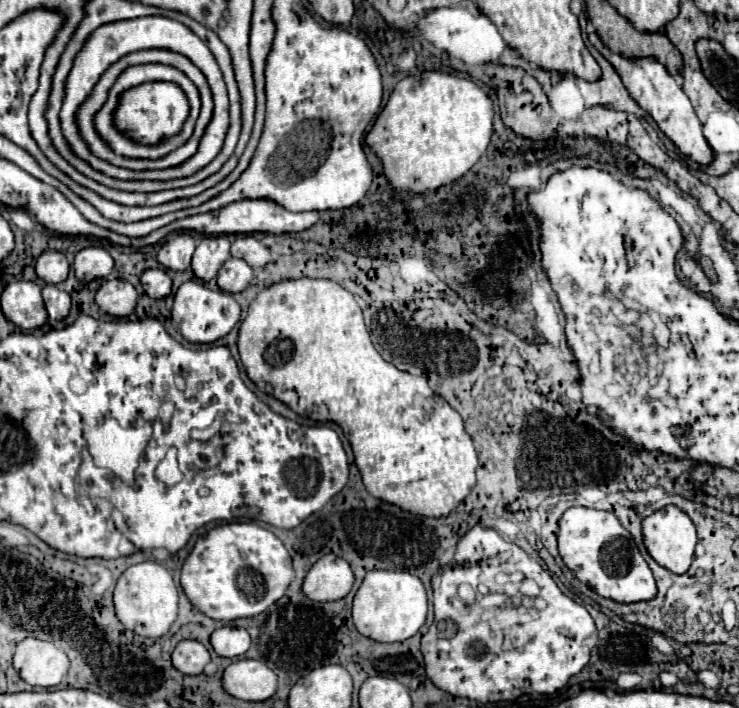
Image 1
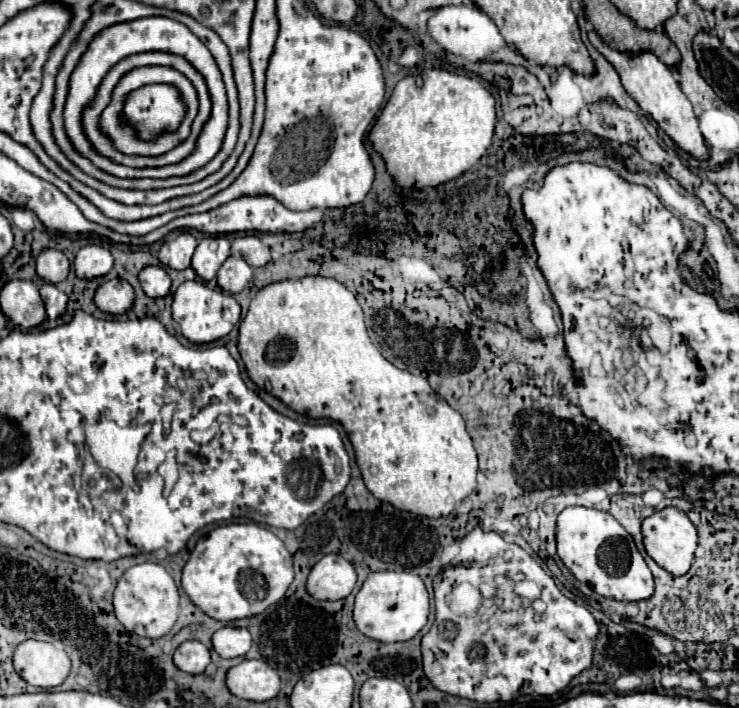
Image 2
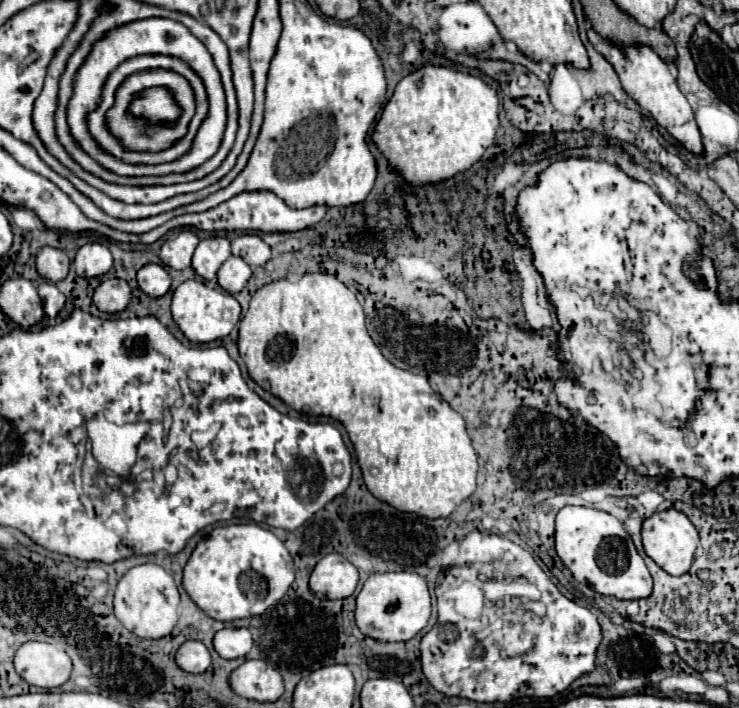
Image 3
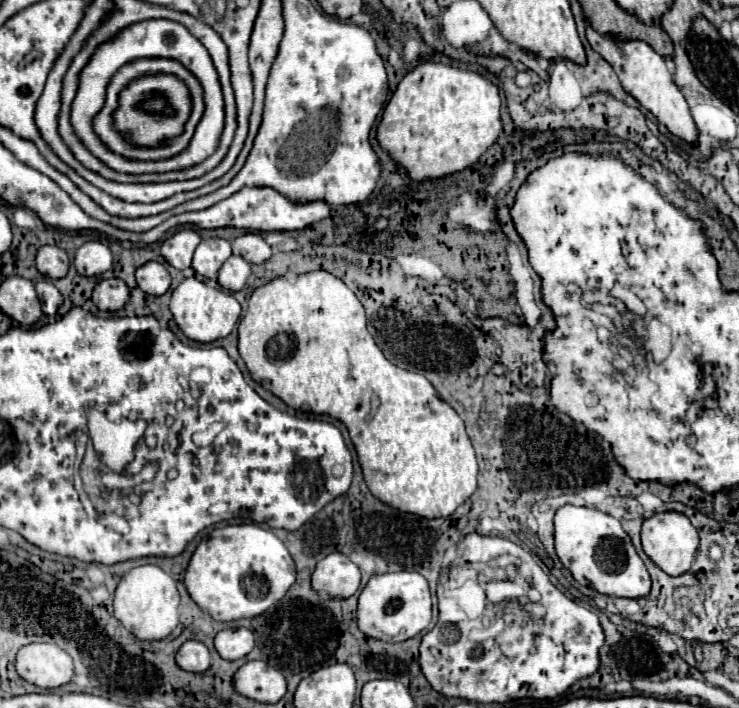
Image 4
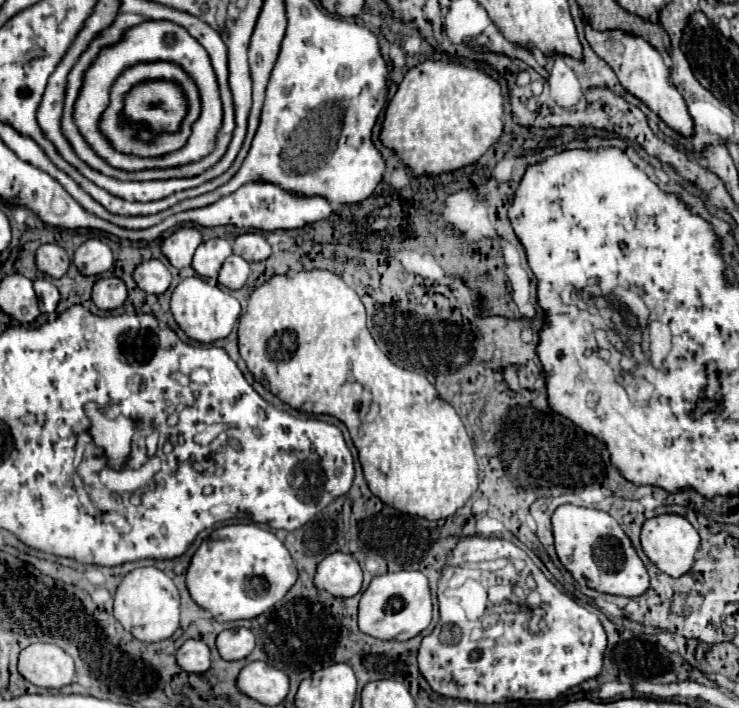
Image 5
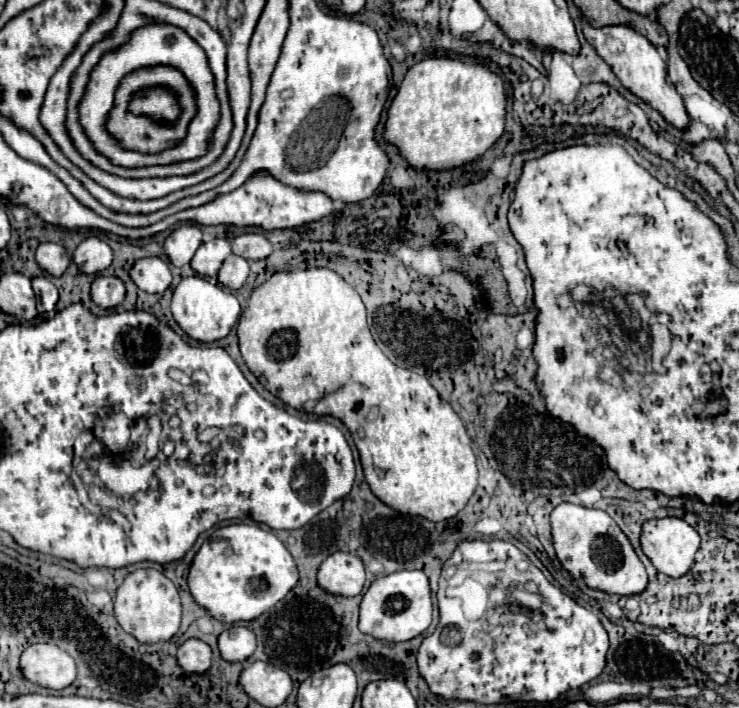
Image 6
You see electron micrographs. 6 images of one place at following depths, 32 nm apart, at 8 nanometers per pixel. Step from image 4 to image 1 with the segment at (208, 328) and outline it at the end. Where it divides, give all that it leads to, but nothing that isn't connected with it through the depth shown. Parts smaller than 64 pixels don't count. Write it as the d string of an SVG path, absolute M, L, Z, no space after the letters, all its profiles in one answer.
M190 280L190 282L184 282L174 294L172 320L180 326L180 334L188 342L210 344L224 338L236 326L236 322L240 320L240 306L232 298L232 294L226 294L222 290L210 290L204 284Z

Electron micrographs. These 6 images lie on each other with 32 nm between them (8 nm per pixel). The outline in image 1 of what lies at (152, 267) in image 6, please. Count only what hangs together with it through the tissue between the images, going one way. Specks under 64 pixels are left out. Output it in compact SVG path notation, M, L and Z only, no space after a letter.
M150 268L140 278L144 292L150 298L166 298L172 292L172 280L162 268Z

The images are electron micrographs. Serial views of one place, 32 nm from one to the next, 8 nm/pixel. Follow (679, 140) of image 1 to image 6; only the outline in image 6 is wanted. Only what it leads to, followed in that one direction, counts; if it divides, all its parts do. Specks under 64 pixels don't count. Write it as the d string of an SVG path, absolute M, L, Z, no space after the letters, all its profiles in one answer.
M590 24L584 26L584 38L588 44L594 46L598 56L616 72L618 80L624 88L628 88L632 94L642 98L646 104L650 104L654 110L658 110L668 124L674 128L686 130L690 126L690 116L684 108L682 96L674 88L674 84L668 82L668 70L666 62L662 60L658 48L650 44L644 36L640 36L630 26L608 26L608 28L592 28Z

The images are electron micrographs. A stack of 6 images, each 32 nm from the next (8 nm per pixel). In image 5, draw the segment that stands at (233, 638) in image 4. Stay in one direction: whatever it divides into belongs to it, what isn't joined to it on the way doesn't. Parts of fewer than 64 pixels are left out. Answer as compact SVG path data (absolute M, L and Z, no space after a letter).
M248 628L222 630L216 636L216 648L224 660L242 660L254 650L254 646L254 634Z

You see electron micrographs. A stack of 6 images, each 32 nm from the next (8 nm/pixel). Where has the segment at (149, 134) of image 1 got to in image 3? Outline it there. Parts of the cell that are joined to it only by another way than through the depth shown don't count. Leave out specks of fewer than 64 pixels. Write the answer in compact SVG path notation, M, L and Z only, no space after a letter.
M162 86L146 88L140 94L136 94L129 111L136 118L144 118L148 124L154 126L176 122L182 114L180 106L174 102L174 94Z

